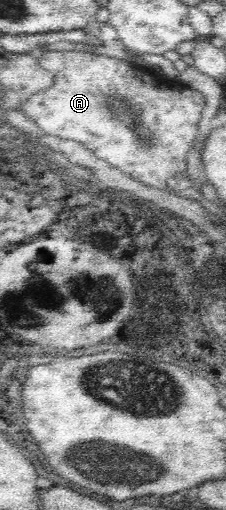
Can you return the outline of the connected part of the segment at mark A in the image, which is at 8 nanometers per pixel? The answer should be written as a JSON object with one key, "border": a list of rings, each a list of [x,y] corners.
{"border":[[[48,51],[43,54],[39,53],[38,61],[43,69],[53,73],[53,84],[47,86],[47,88],[43,88],[43,90],[39,90],[37,93],[33,93],[28,100],[19,104],[17,110],[29,120],[32,120],[37,125],[37,128],[43,131],[43,135],[70,140],[75,142],[76,146],[85,146],[85,148],[89,148],[91,152],[95,152],[95,156],[97,156],[99,160],[105,160],[105,162],[111,164],[113,168],[118,168],[121,172],[127,174],[127,176],[131,176],[133,180],[143,182],[143,184],[147,184],[147,186],[151,186],[151,188],[157,188],[157,190],[164,190],[165,193],[177,194],[179,196],[183,195],[183,193],[177,192],[169,187],[167,181],[173,178],[173,176],[177,176],[177,174],[185,173],[187,170],[187,154],[189,154],[198,136],[201,113],[203,113],[205,106],[204,97],[198,90],[181,84],[176,78],[169,79],[164,71],[151,72],[139,65],[108,56],[98,55],[89,51]]]}

